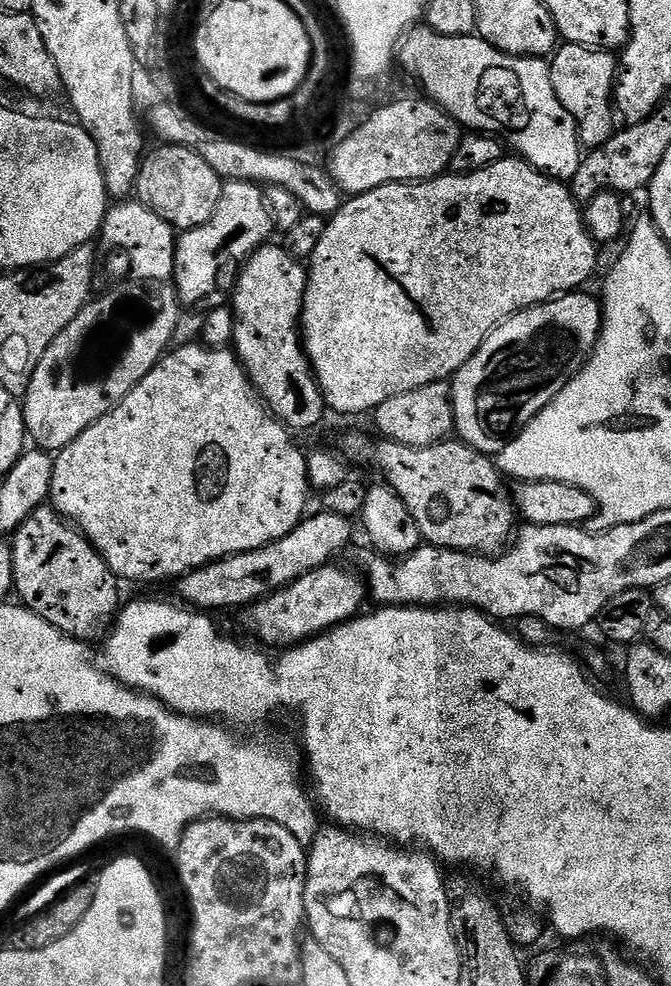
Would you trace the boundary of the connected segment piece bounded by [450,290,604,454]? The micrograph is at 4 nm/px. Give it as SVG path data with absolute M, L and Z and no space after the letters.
M577 290L557 295L545 304L535 304L521 312L516 312L508 320L503 320L482 342L482 346L462 366L451 381L452 409L454 410L454 432L463 443L477 452L498 454L512 437L549 404L582 370L582 366L592 356L600 337L600 327L604 321L602 304L599 299L587 296L587 291Z

